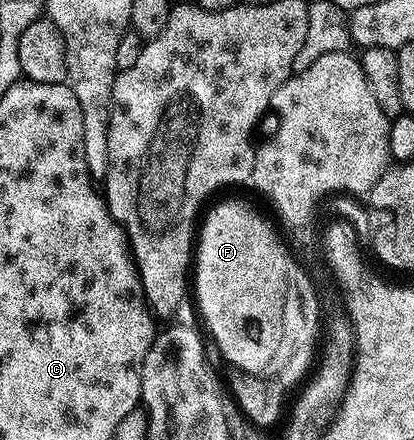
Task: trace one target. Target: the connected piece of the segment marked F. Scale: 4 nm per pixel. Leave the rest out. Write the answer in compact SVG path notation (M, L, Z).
M231 198L231 200L223 200L220 202L219 205L216 206L216 208L208 207L206 209L205 215L202 217L201 220L201 227L198 229L197 232L197 243L194 245L193 248L193 296L195 292L195 304L197 307L199 307L199 312L201 315L203 315L203 324L202 327L205 329L207 327L206 335L209 337L211 335L211 340L213 343L215 343L215 348L217 351L220 352L221 355L224 356L225 359L228 360L229 363L232 364L232 369L238 370L240 373L252 373L252 374L263 374L268 371L267 369L267 356L273 355L273 350L275 348L275 340L274 340L274 329L276 326L278 326L281 322L281 297L282 297L282 273L279 270L279 255L277 254L277 249L275 248L275 245L270 242L269 240L265 239L263 234L260 233L259 227L257 226L257 222L254 221L253 217L251 217L251 212L246 212L243 207L239 204L238 199Z

